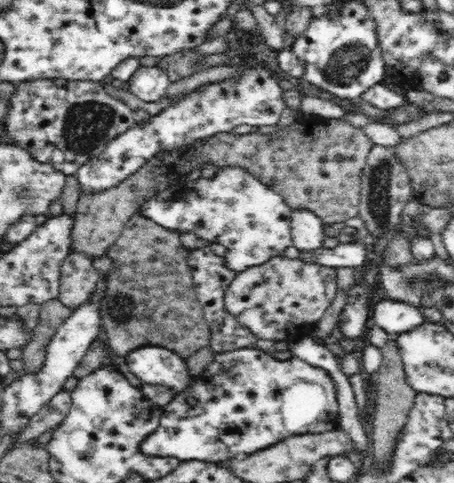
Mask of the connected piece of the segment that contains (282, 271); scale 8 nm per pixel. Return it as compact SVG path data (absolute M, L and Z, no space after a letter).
M278 255L259 265L249 266L236 273L234 280L228 285L223 296L225 312L235 321L235 324L247 330L252 337L260 340L283 340L284 332L298 330L310 322L318 322L328 312L328 306L338 296L338 284L336 283L336 269L304 264L299 260L288 260Z

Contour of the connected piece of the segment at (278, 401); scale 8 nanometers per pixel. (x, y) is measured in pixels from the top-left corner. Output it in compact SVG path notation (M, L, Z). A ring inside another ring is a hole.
M242 348L224 353L216 353L215 360L210 364L197 381L196 388L190 390L188 394L194 393L200 399L198 406L192 408L189 404L185 403L183 396L180 398L172 399L170 403L164 405L161 409L163 411L160 420L160 428L156 434L144 440L142 449L148 454L156 455L157 457L174 457L181 461L206 461L210 463L218 462L220 459L225 459L234 453L251 453L252 451L262 450L269 446L275 445L277 442L283 441L285 438L292 436L300 436L304 434L324 434L326 432L334 432L342 428L342 414L340 414L340 403L338 402L338 388L335 379L332 378L330 372L324 370L322 367L315 367L308 364L304 359L292 356L289 359L280 361L272 358L267 352L257 348Z

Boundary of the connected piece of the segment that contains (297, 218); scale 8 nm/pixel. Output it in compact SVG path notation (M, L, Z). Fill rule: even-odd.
M291 207L291 234L293 246L299 250L316 250L323 244L324 220L310 207Z

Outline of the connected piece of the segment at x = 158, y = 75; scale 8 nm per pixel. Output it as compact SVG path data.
M140 66L138 72L128 82L130 92L142 102L160 102L162 98L171 96L168 92L171 82L167 74L156 66Z

